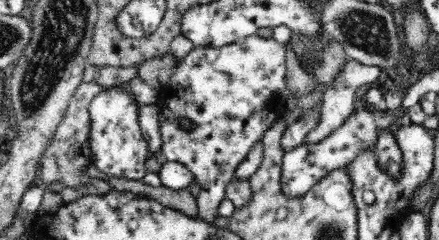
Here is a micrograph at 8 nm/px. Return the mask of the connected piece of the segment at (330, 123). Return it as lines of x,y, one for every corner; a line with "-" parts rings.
347,58
344,69
322,97
322,115
316,127
305,137
304,145
320,143
356,111
356,92
362,85
372,84
381,76
377,65
362,65

